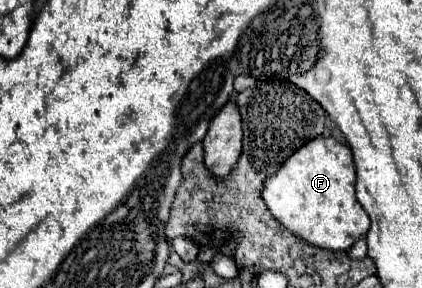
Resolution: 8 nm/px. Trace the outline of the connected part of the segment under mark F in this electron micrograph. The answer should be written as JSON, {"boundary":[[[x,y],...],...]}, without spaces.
{"boundary":[[[318,138],[308,142],[282,164],[282,170],[266,180],[262,198],[272,216],[298,240],[310,246],[344,252],[370,230],[368,214],[356,200],[356,164],[346,144],[334,138]]]}

